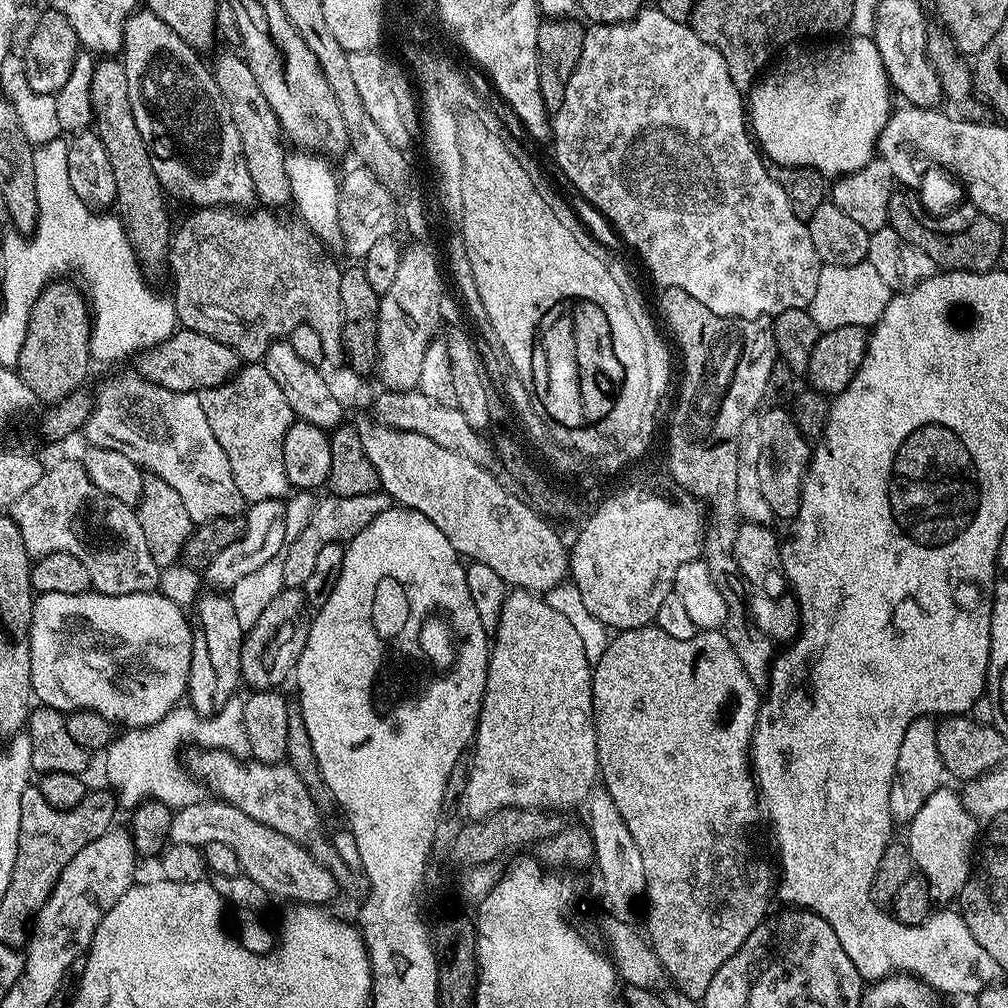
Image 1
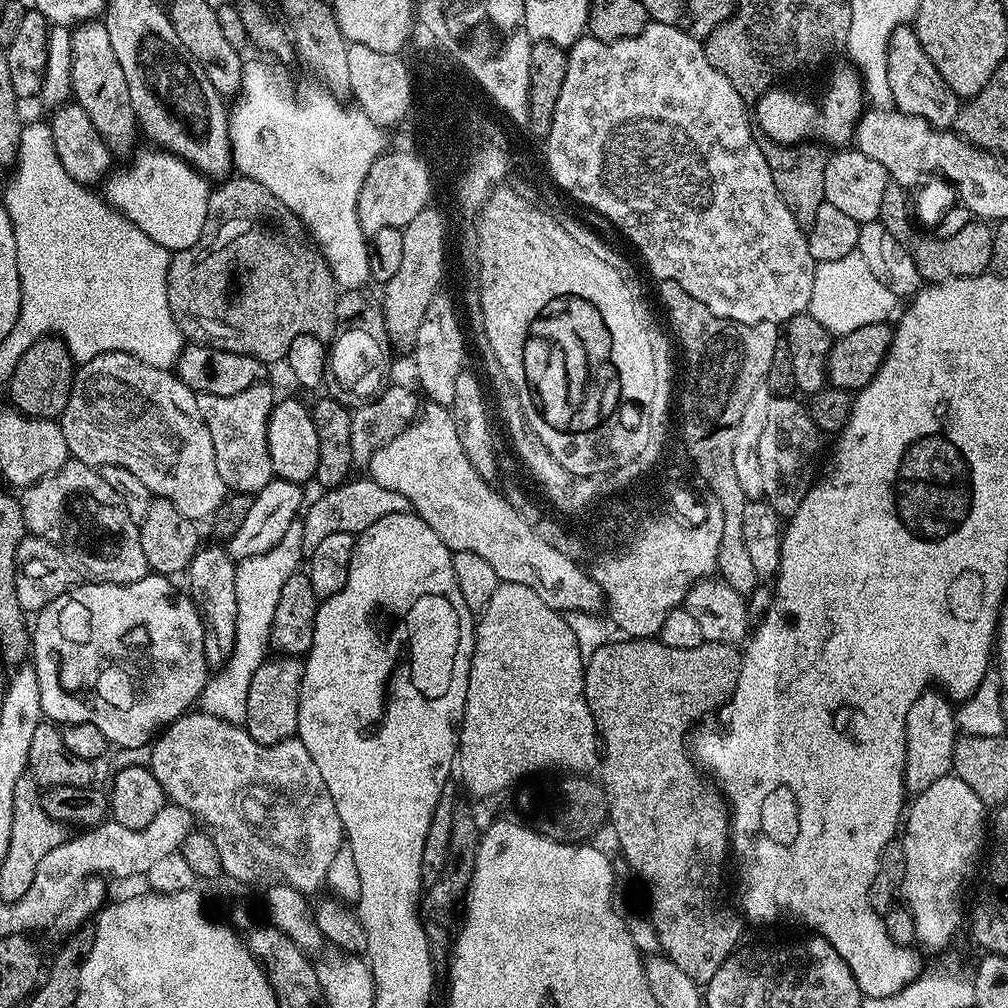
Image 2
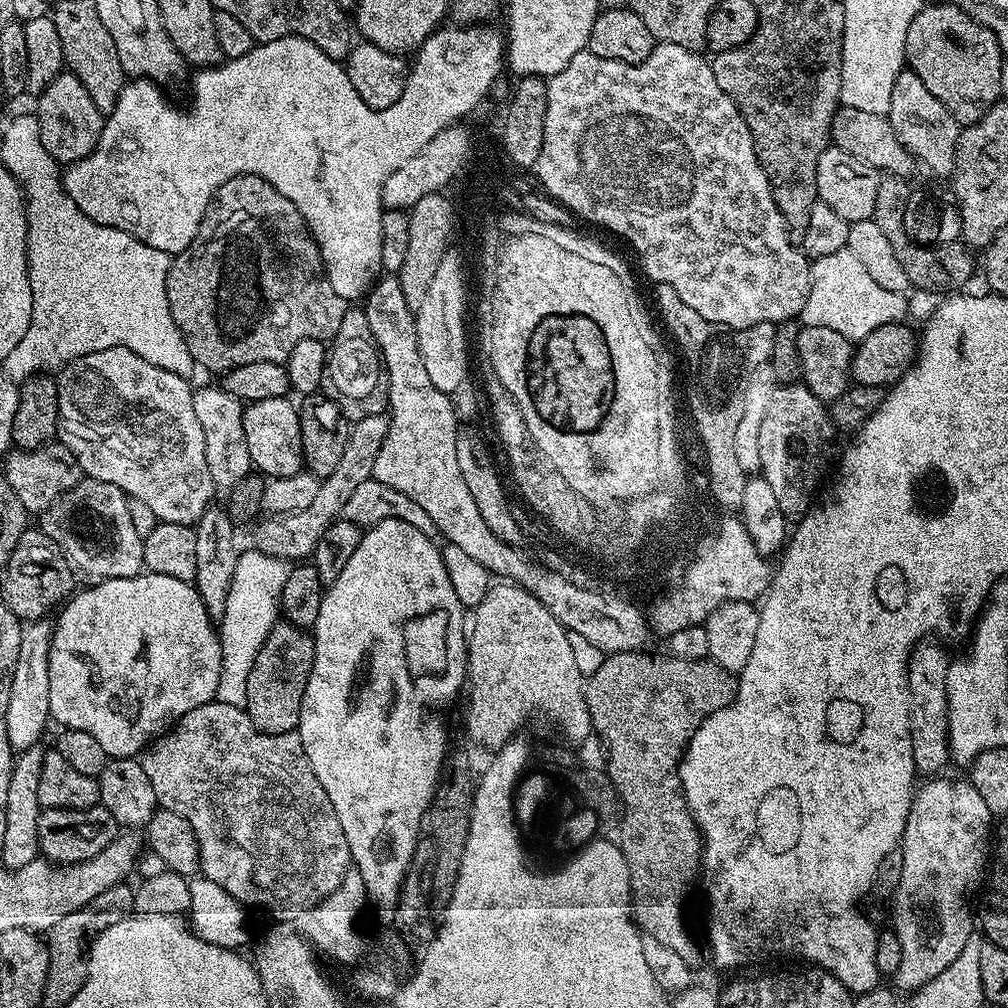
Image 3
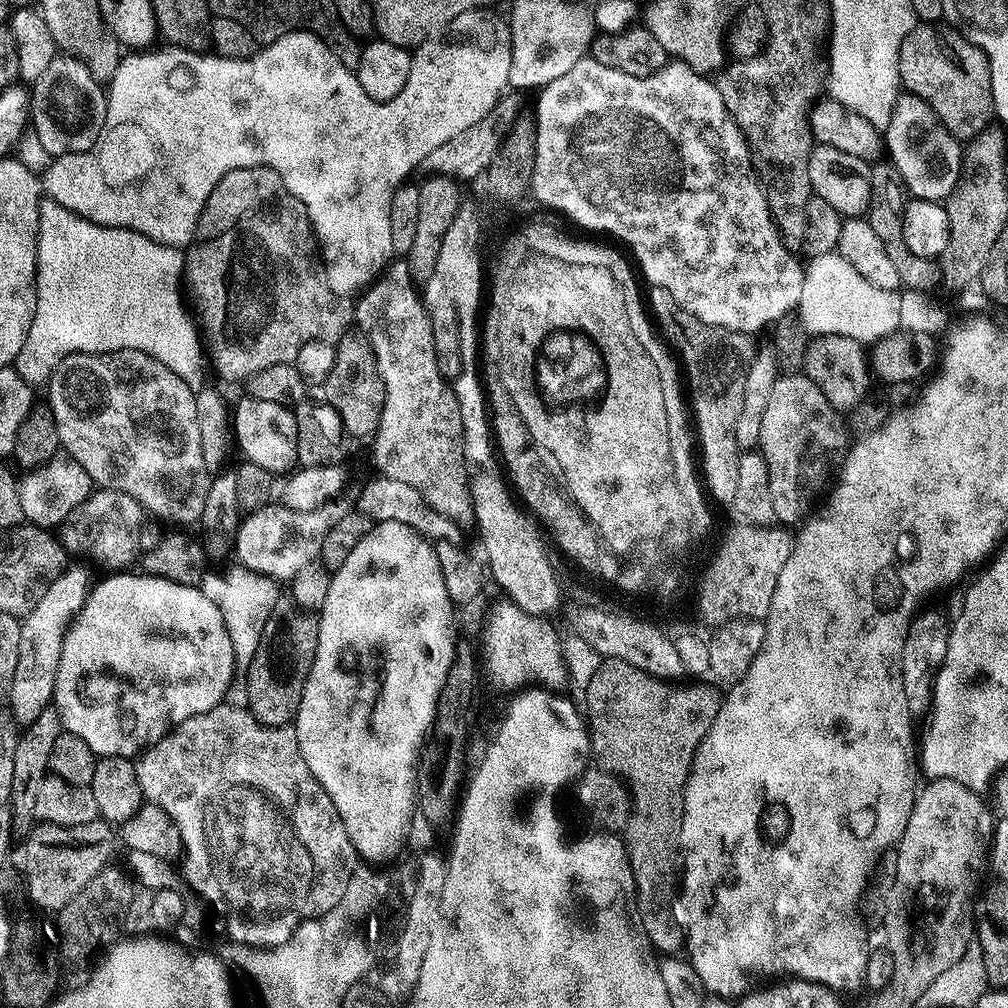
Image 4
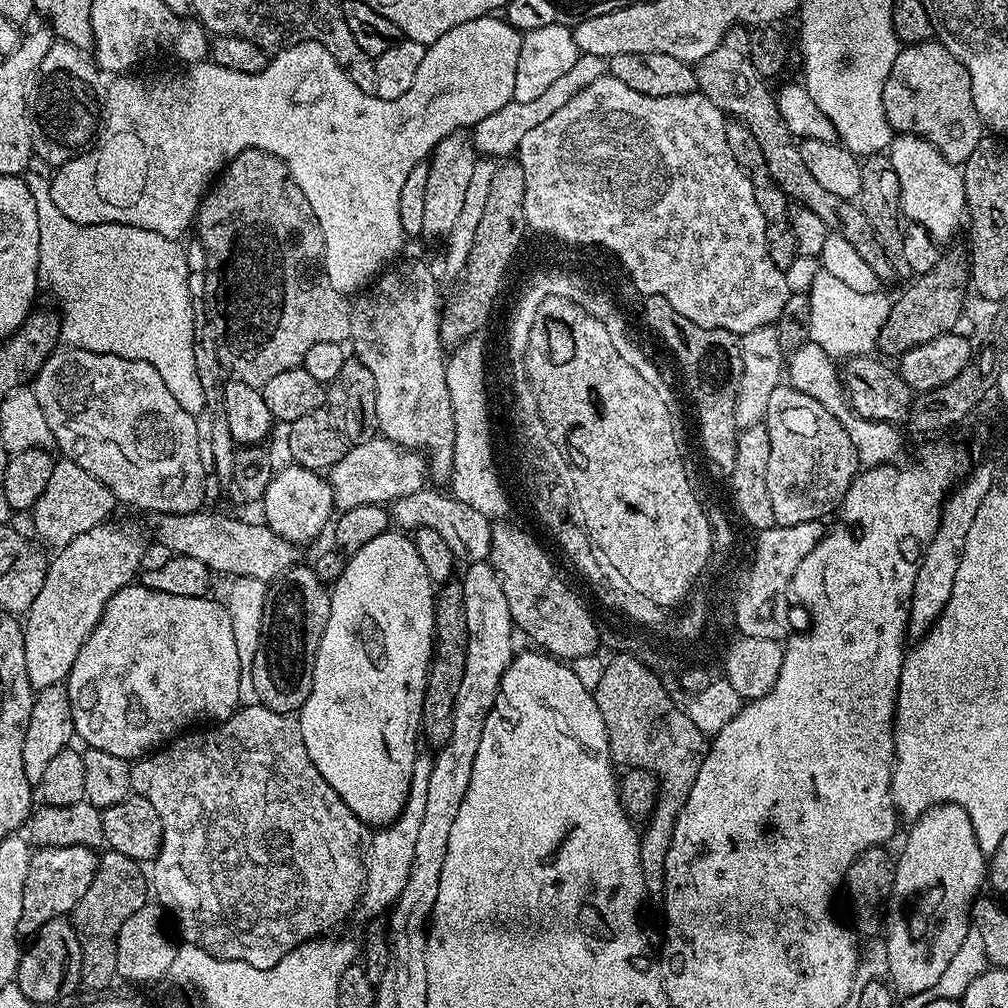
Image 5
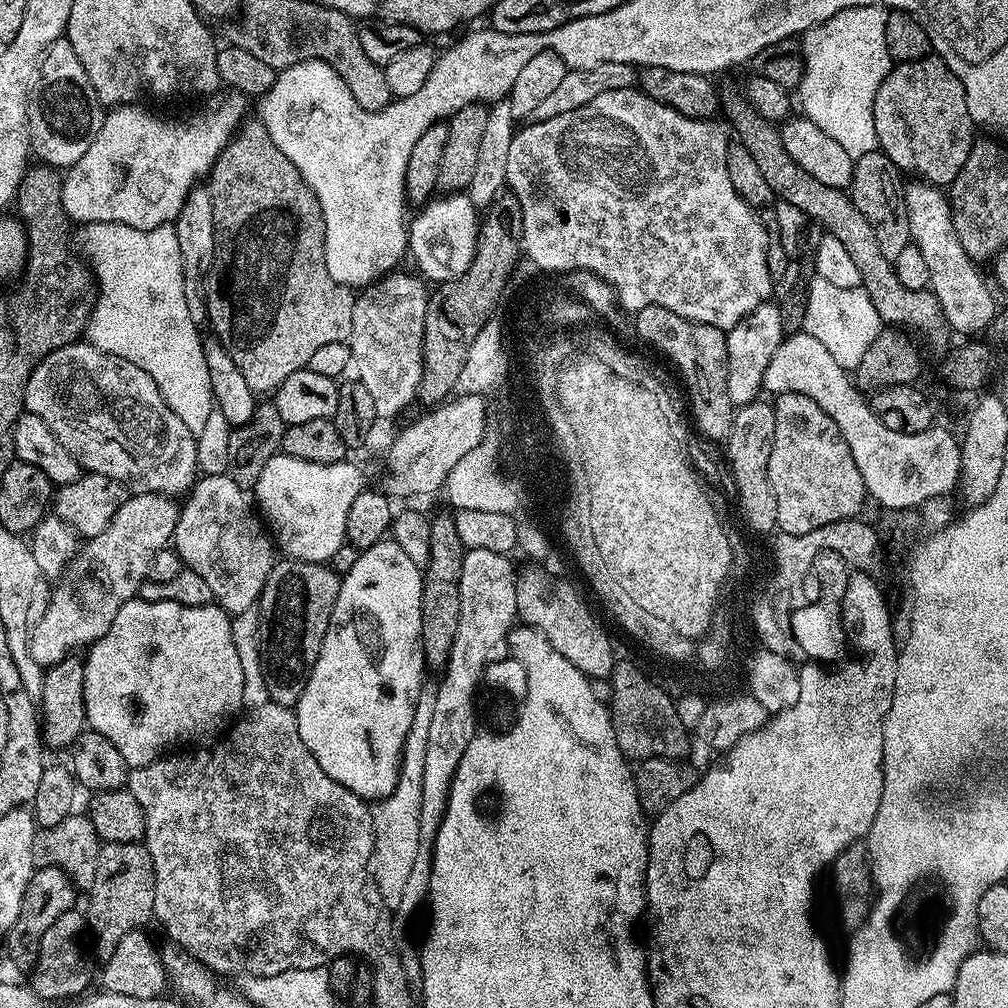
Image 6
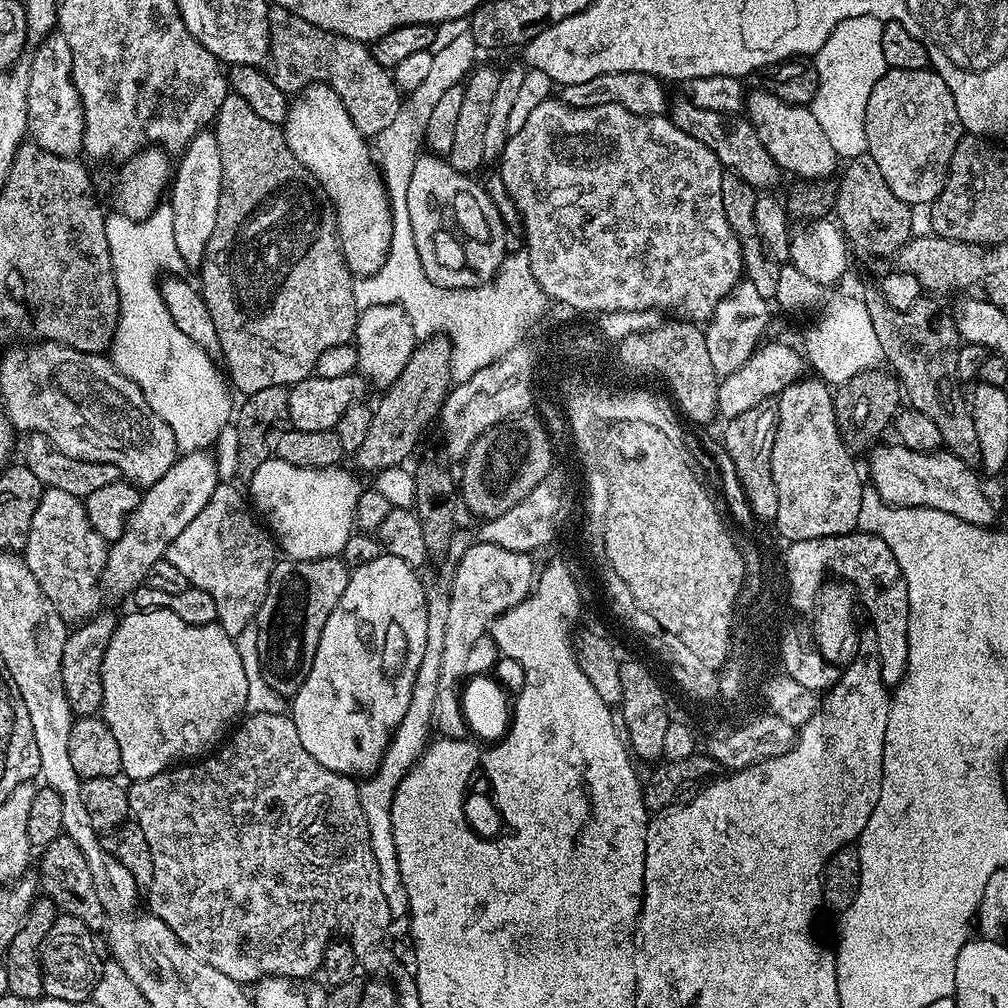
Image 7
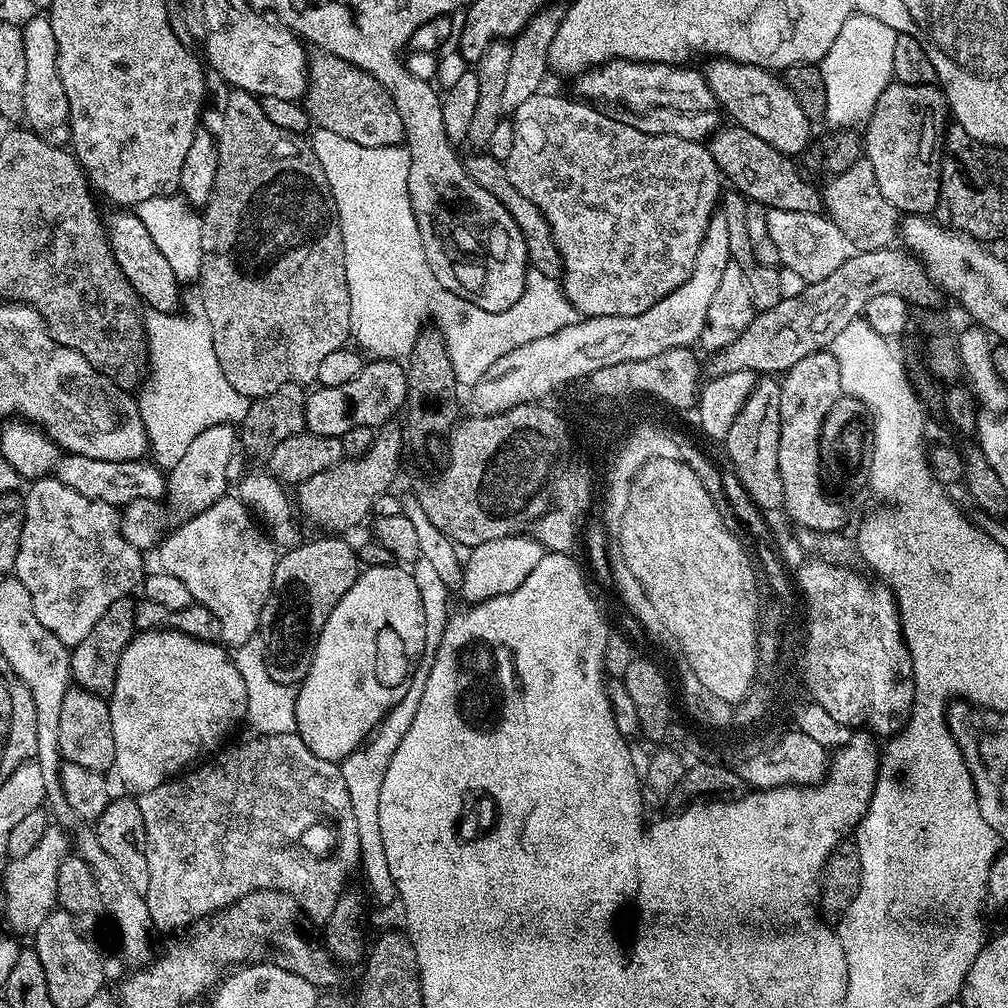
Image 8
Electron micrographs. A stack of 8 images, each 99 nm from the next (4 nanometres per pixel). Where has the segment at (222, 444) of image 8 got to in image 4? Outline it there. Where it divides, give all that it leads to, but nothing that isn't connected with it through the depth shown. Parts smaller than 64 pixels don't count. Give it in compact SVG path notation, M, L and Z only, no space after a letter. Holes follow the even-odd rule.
M69 563L64 571L50 582L46 594L38 598L34 610L23 617L20 625L18 661L14 678L9 681L12 718L17 725L27 726L53 703L58 664L62 658L62 644L76 616L83 610L88 595L94 587L94 579L80 564Z

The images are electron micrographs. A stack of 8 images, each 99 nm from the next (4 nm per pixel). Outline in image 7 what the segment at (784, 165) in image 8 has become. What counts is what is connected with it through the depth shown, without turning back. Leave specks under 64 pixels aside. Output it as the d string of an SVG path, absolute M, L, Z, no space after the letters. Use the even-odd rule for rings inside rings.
M687 98L673 99L670 104L670 118L682 134L690 134L690 138L698 138L702 146L706 146L718 158L725 170L736 172L751 188L772 190L782 177L782 170L770 158L766 146L762 146L762 138L754 130L754 126L743 115L731 112L711 112L698 106Z

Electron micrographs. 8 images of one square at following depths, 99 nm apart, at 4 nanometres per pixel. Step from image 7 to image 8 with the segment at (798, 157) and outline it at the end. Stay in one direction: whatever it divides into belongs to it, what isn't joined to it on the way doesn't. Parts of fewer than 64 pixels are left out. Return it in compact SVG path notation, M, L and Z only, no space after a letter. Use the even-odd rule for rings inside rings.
M719 58L709 59L705 64L708 65L703 65L702 71L706 82L710 86L710 90L714 90L717 105L725 113L728 111L732 115L731 123L733 125L750 130L750 134L762 138L762 142L770 142L770 146L774 146L774 150L778 150L783 156L799 157L799 152L807 146L808 139L812 136L813 125L810 123L808 115L802 110L798 98L792 93L792 89L781 77L780 80L776 77L779 75L775 71L759 68L753 64L743 64Z

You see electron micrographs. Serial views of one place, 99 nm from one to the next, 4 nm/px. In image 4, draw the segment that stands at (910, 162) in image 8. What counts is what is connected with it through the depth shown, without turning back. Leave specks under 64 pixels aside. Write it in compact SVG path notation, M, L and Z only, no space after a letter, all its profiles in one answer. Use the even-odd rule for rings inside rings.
M920 22L906 34L898 54L898 74L905 93L925 100L949 134L967 142L994 120L990 66L986 54L963 31L955 32L942 25L940 22Z

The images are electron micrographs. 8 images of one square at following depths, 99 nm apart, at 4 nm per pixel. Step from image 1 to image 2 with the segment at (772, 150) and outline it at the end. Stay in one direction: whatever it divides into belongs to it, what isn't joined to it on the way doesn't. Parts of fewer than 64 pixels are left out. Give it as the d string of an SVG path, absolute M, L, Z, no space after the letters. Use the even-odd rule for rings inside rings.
M844 62L841 68L836 68L829 74L828 85L824 88L824 97L821 98L820 104L780 87L769 88L755 101L756 108L754 104L755 123L761 133L764 131L768 135L767 139L771 143L798 144L811 138L816 142L823 141L825 145L844 146L847 145L844 144L847 140L849 143L853 139L856 121L866 108L866 97L864 81L851 63Z

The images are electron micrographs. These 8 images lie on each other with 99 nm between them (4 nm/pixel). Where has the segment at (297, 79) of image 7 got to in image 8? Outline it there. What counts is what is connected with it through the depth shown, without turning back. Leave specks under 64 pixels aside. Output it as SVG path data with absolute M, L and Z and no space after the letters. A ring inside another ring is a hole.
M319 50L311 53L308 62L308 87L306 89L306 111L313 125L330 130L363 148L385 148L400 144L404 139L402 118L390 98L390 94L366 70L346 62L329 52Z

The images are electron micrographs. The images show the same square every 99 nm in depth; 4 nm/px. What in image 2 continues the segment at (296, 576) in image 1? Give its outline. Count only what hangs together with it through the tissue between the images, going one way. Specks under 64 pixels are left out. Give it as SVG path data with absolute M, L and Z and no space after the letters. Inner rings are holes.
M352 478L339 484L337 488L321 491L319 493L321 496L312 505L311 503L307 505L302 516L304 525L302 538L305 549L316 548L318 542L323 542L330 534L365 532L370 526L374 526L374 522L378 522L378 518L386 518L386 514L412 511L410 502L406 502L402 494L394 494L394 490L386 490L386 486L378 486L378 482L374 482L371 478L363 479Z

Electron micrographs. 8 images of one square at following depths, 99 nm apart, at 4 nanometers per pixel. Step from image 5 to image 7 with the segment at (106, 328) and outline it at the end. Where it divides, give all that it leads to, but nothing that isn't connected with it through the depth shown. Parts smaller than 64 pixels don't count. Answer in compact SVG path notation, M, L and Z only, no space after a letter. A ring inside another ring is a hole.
M158 206L145 220L132 220L119 214L109 215L105 219L106 242L110 242L110 262L114 266L114 282L118 286L120 303L120 317L112 339L110 359L118 371L140 387L150 410L154 410L154 414L158 414L158 418L170 426L177 449L181 453L202 452L215 445L219 432L233 419L233 393L217 361L194 346L194 342L190 342L190 338L186 338L178 326L174 326L174 318L170 318L170 310L166 310L166 302L162 302L158 283L162 274L180 274L186 268L174 244L173 219L169 206Z

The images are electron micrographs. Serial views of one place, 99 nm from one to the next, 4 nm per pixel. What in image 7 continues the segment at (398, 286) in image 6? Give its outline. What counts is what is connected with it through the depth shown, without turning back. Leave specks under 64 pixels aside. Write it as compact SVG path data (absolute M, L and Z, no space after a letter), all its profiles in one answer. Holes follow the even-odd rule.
M379 304L363 309L356 318L356 334L354 337L359 375L369 385L377 384L380 390L388 389L406 370L406 362L410 362L410 354L416 349L418 337L412 329L412 323L404 309L398 304Z

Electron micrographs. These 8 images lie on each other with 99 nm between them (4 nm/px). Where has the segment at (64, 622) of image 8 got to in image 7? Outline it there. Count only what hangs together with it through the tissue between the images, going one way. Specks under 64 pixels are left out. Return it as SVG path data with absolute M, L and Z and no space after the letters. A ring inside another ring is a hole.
M57 488L44 489L42 502L34 512L34 522L30 522L28 544L22 555L39 586L56 604L57 611L65 621L83 622L96 615L101 607L100 592L108 550L109 545L102 534L90 526L90 518L81 497L66 494L66 490Z

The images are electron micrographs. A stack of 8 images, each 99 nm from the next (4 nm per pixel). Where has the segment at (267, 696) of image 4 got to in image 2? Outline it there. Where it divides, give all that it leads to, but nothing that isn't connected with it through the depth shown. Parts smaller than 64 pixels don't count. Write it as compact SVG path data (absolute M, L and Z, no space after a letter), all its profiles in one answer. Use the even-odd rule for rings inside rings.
M276 654L265 659L264 664L254 670L254 678L250 678L250 694L246 698L246 718L243 723L254 742L277 744L296 736L303 677L304 660L298 656Z

